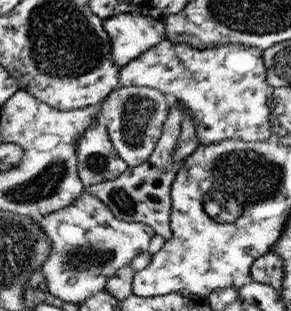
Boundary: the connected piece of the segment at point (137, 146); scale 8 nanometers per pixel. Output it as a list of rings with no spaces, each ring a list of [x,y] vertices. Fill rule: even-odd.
[[[120,86],[101,102],[98,121],[108,128],[109,138],[129,167],[138,167],[151,157],[168,117],[169,98],[158,88]]]

